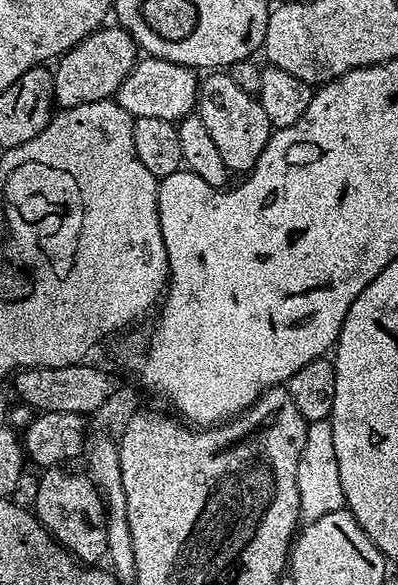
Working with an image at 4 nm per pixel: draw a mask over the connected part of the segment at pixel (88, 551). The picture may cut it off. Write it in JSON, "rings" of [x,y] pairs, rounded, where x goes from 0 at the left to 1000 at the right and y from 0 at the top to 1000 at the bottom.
{"rings":[[[156,798],[116,802],[88,834],[88,863],[83,874],[101,896],[128,911],[131,920],[148,928],[176,950],[188,952],[211,968],[239,968],[269,949],[269,870],[259,865],[259,851],[249,846],[249,832],[239,829],[226,812],[176,814],[156,807]]]}

